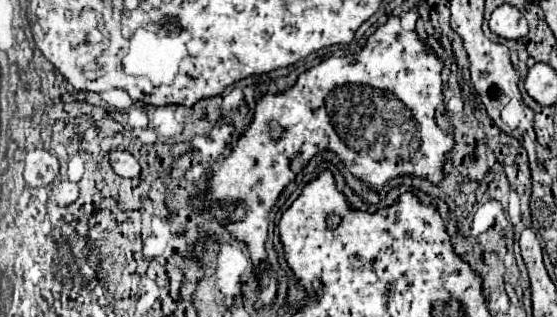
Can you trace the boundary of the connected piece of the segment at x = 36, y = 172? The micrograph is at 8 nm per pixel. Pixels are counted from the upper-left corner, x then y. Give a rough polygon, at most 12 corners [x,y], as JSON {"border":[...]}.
{"border":[[45,149],[25,155],[29,187],[49,185],[59,175],[57,157]]}

